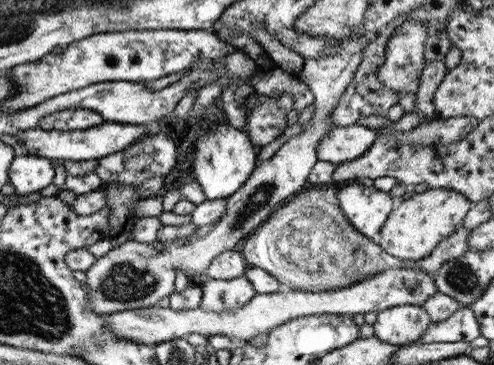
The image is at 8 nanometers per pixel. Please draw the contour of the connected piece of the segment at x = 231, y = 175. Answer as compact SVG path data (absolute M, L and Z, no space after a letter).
M228 123L207 128L193 144L194 182L204 192L207 200L226 199L247 180L255 166L255 152L246 134L235 130Z

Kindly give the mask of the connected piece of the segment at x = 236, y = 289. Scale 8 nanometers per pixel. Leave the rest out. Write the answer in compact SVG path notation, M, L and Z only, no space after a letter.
M243 276L231 280L204 278L200 281L200 289L202 297L198 307L209 312L241 307L255 295L255 290Z

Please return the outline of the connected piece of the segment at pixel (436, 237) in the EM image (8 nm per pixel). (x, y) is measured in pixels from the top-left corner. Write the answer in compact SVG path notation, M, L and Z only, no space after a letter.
M434 188L414 193L396 202L377 234L378 245L391 256L402 261L418 261L426 257L443 238L462 227L461 221L472 207L462 194L453 189Z

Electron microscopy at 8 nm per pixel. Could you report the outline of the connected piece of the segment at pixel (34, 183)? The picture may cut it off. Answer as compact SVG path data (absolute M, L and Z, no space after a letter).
M14 156L8 168L8 182L17 195L27 195L45 188L53 178L53 167L48 158Z

